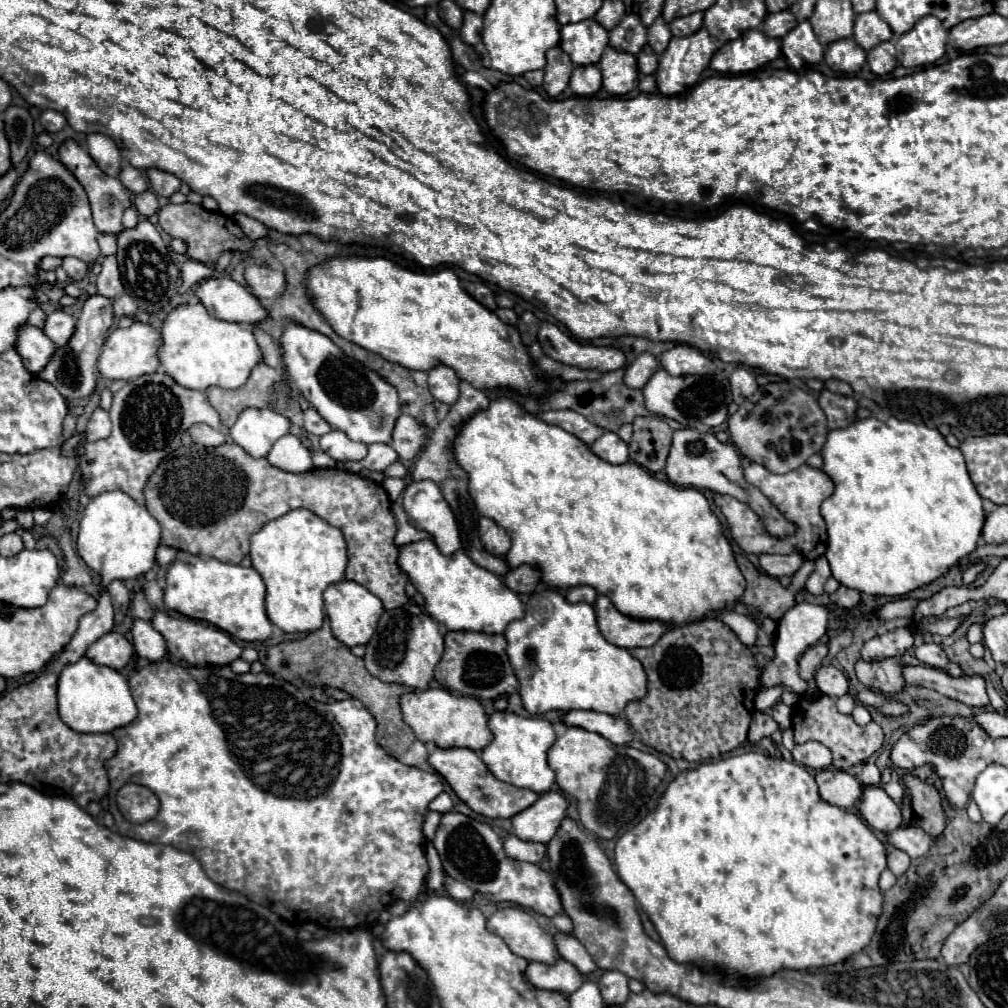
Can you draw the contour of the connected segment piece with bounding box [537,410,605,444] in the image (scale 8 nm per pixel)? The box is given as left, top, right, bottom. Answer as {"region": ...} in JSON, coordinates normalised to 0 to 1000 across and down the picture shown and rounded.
{"region":[[[545,407],[545,409],[533,409],[533,413],[545,421],[551,421],[572,435],[576,435],[582,440],[588,440],[600,427],[588,419],[584,419],[580,413],[568,409],[568,407]]]}

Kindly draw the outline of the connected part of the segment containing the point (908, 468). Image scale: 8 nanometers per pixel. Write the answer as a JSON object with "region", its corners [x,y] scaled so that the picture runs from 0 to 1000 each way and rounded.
{"region":[[[868,413],[856,415],[846,419],[844,423],[838,423],[836,427],[822,427],[820,431],[820,438],[816,440],[814,446],[814,454],[816,454],[816,468],[826,476],[828,486],[826,490],[814,500],[814,512],[820,520],[820,548],[818,554],[822,556],[826,573],[832,575],[834,579],[848,583],[856,589],[864,589],[864,591],[896,591],[912,581],[918,581],[930,573],[934,573],[943,562],[947,562],[955,552],[961,552],[971,536],[975,518],[977,518],[977,508],[973,502],[973,494],[959,470],[957,464],[957,454],[953,450],[951,444],[945,444],[938,438],[938,435],[932,431],[932,427],[928,425],[920,425],[918,421],[906,421],[906,419],[894,419],[890,415],[882,415],[882,417],[870,417]]]}

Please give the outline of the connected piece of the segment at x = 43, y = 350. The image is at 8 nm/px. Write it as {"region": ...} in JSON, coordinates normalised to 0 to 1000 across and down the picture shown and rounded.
{"region":[[[23,321],[17,327],[15,347],[23,355],[23,361],[27,363],[27,367],[31,367],[33,371],[39,371],[41,365],[45,365],[45,361],[49,359],[51,351],[55,349],[55,341],[43,331],[41,325]]]}

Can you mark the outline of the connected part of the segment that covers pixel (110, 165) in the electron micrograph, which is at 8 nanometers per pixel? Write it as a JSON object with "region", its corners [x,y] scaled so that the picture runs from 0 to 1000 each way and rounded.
{"region":[[[86,133],[86,149],[104,173],[108,175],[118,173],[120,153],[118,153],[116,143],[110,137],[106,137],[104,133]]]}

